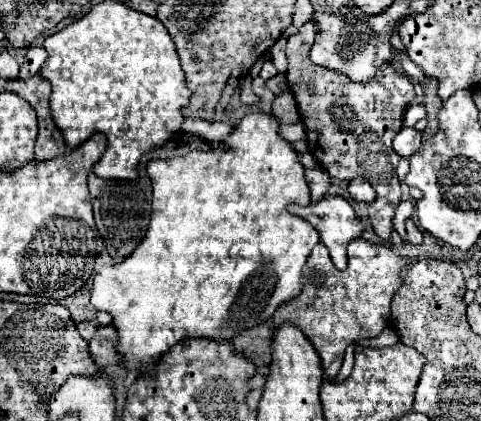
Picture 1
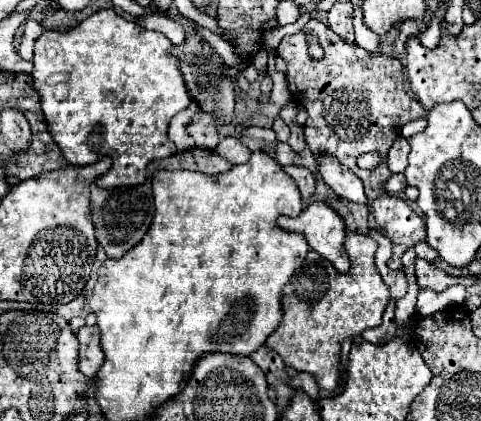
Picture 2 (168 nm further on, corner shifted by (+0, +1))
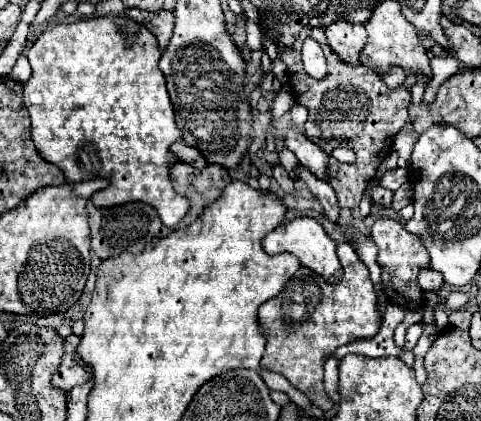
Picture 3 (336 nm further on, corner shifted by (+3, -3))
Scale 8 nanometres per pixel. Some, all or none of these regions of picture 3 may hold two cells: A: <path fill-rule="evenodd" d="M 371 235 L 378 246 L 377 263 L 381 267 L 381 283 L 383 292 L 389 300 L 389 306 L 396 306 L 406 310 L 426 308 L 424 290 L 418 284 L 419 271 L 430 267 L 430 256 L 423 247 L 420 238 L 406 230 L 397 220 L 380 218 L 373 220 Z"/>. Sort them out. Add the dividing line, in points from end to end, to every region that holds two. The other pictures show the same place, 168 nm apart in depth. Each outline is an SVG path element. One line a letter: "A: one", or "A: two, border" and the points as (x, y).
A: one

